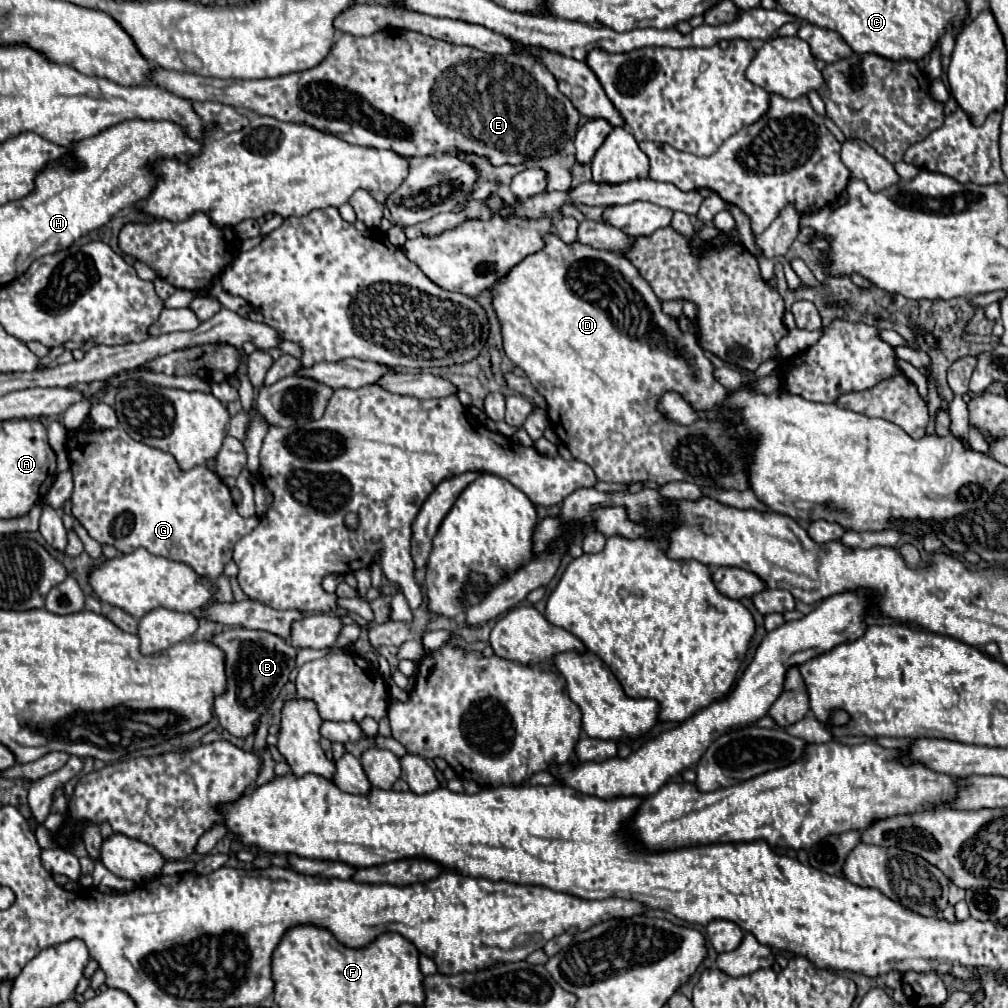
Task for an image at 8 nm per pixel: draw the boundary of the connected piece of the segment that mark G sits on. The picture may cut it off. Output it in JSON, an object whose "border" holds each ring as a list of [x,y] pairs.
{"border":[[[78,429],[74,435],[70,435],[66,447],[70,455],[70,469],[74,473],[72,515],[86,527],[90,537],[102,545],[116,547],[120,553],[132,553],[138,547],[144,547],[152,555],[184,563],[200,577],[214,581],[232,561],[232,549],[236,541],[254,531],[260,521],[256,515],[248,519],[238,515],[230,489],[206,465],[196,465],[196,469],[182,471],[170,453],[138,443],[122,429]]]}

